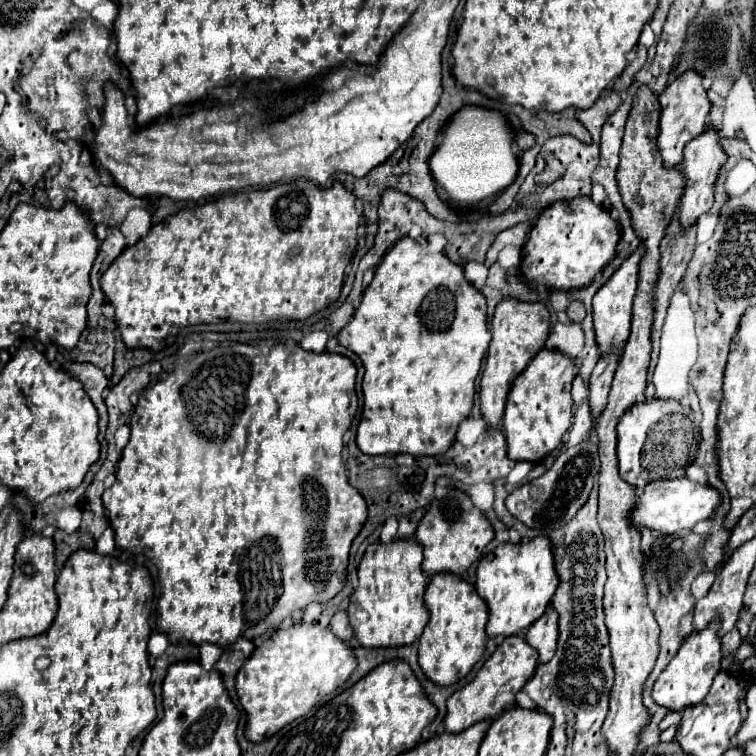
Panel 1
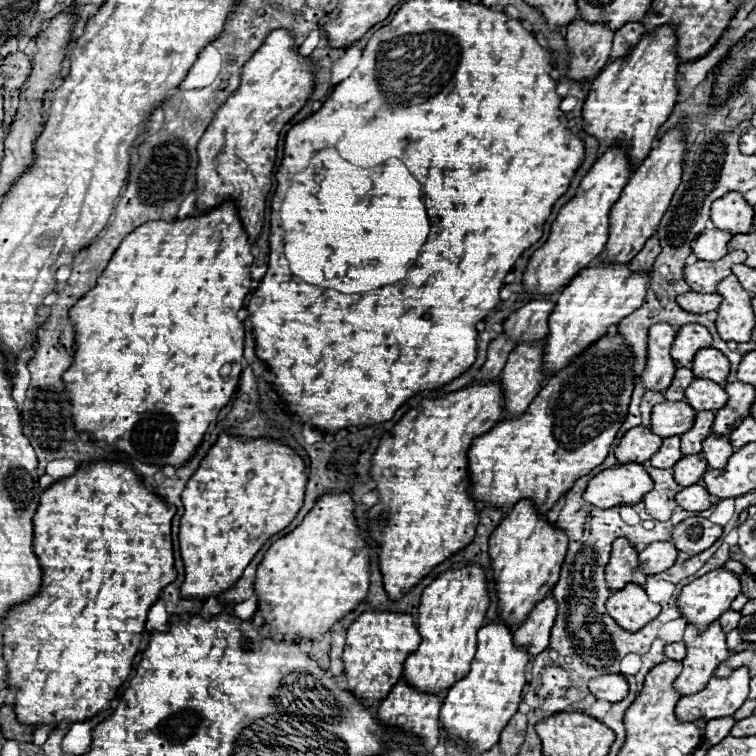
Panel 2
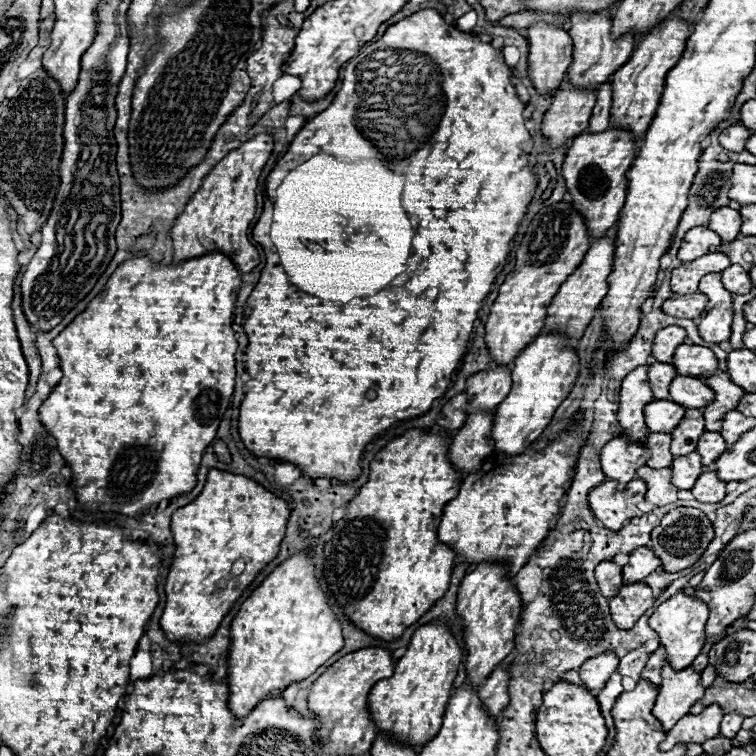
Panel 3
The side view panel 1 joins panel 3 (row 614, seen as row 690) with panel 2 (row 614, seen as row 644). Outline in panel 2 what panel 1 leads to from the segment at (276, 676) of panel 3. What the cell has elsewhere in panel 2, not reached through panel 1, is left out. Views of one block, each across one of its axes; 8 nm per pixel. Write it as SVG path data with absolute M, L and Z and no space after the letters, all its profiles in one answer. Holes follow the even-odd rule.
M326 494L316 502L316 506L308 512L304 522L296 526L290 534L276 540L264 560L256 570L254 592L258 596L258 608L272 630L280 632L284 638L296 642L300 638L320 640L330 628L340 622L346 614L350 614L368 594L368 546L358 536L356 518L352 516L354 502L350 494Z

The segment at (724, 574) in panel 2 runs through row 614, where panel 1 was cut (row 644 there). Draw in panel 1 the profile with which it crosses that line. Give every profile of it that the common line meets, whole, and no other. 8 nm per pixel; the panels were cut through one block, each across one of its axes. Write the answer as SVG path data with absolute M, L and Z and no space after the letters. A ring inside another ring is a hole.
M714 622L708 624L708 628L704 628L702 632L692 632L682 642L678 654L654 682L652 700L670 712L680 712L688 706L700 704L706 698L714 676L720 672L720 662L722 662L722 644L718 638L718 622Z

